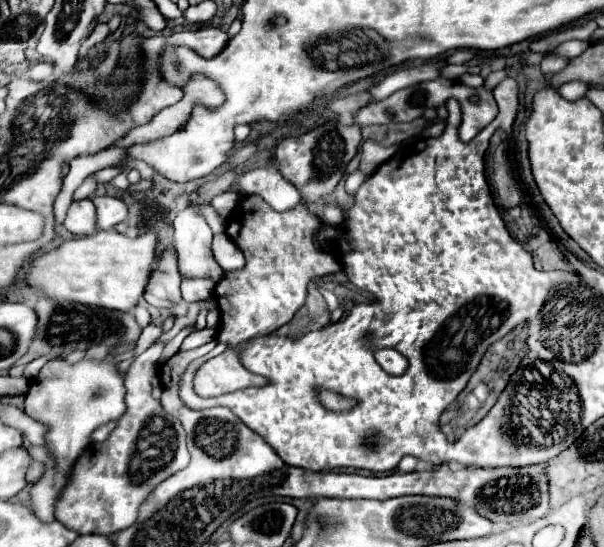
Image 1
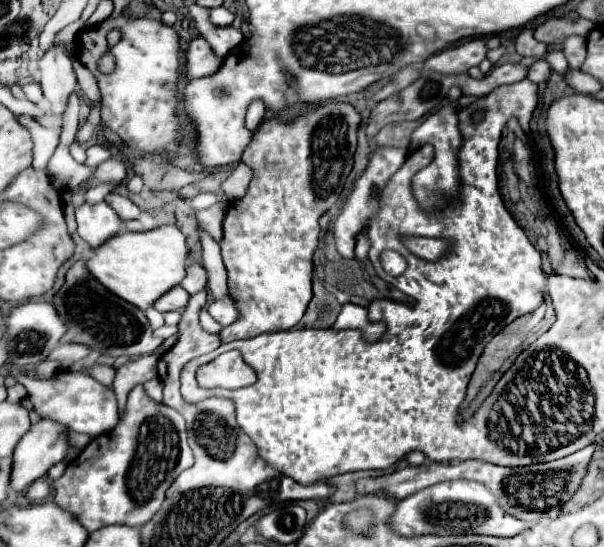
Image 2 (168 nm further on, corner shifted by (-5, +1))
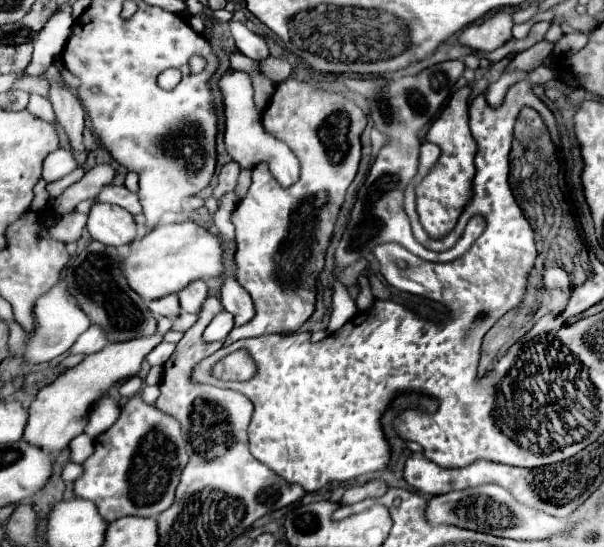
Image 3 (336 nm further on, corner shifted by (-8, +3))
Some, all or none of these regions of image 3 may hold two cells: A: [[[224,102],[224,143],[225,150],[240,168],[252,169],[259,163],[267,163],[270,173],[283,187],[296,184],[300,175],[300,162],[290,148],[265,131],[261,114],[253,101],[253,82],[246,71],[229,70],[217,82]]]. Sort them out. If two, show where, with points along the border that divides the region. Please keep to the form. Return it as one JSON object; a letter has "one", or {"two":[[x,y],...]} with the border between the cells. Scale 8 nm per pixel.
{"A":"one"}

